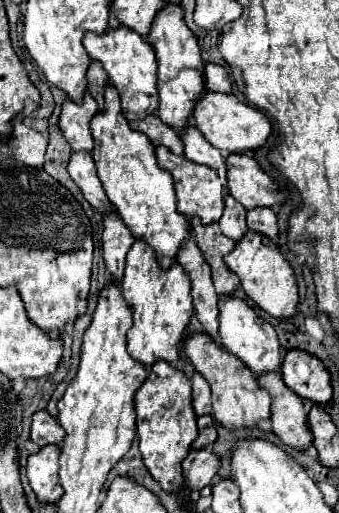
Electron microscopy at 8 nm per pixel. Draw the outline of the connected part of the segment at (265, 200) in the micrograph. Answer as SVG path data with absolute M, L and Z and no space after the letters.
M228 156L228 188L230 194L246 208L272 208L288 200L288 190L282 190L278 182L268 176L260 164L250 156Z

